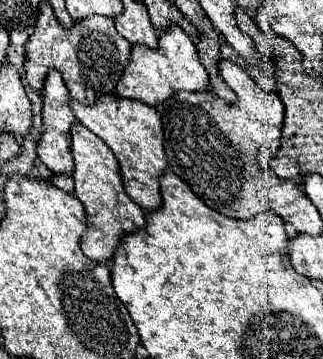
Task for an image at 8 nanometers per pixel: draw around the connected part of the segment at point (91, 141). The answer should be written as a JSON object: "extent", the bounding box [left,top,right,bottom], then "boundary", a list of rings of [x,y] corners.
{"extent":[70,121,144,261],"boundary":[[[74,121],[70,139],[70,151],[74,157],[74,195],[86,209],[86,231],[80,239],[80,247],[94,261],[108,261],[114,255],[122,235],[132,233],[144,225],[144,211],[124,191],[118,161],[100,137],[96,137],[80,121]]]}

